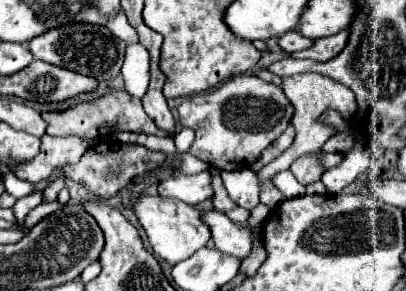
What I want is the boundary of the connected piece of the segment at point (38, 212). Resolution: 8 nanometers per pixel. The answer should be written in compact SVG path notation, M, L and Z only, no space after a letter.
M51 201L51 203L41 203L41 205L37 205L33 211L29 211L29 215L25 217L25 227L27 229L31 229L33 225L37 225L43 217L47 217L49 213L53 213L53 211L57 211L57 209L61 209L61 207L65 207L67 203L59 203L59 201Z

